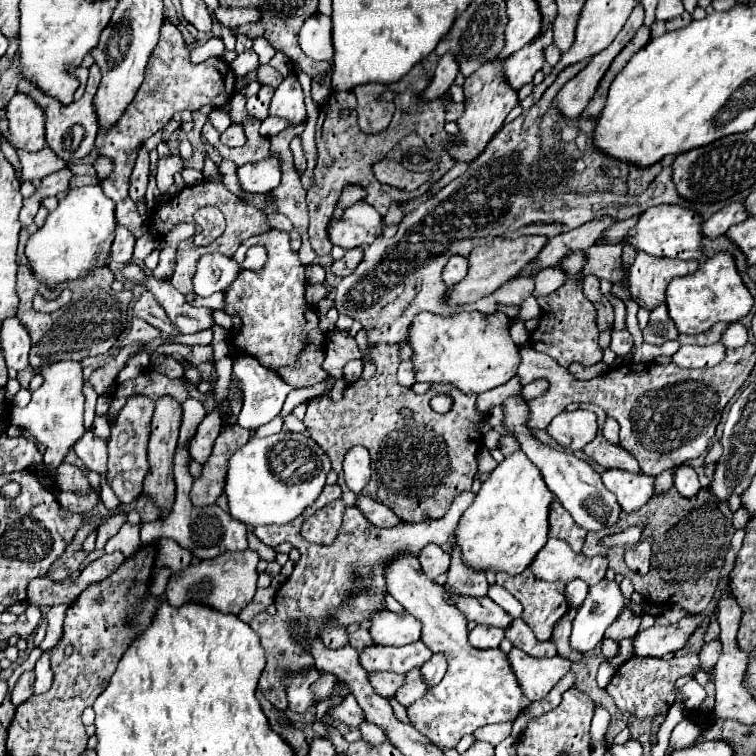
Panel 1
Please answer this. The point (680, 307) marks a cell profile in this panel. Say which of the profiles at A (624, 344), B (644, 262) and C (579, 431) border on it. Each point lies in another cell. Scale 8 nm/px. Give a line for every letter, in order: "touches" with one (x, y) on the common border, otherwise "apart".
A: apart
B: touches (674, 278)
C: apart

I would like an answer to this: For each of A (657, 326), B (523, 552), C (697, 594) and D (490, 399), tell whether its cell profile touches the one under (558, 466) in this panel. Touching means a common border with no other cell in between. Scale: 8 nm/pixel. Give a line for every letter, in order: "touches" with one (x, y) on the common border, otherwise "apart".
A: apart
B: touches (539, 471)
C: touches (599, 530)
D: touches (508, 398)

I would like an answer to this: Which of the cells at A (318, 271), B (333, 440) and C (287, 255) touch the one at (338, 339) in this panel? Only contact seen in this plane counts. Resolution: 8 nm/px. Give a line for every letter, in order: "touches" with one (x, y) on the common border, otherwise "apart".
A: apart
B: touches (340, 398)
C: touches (324, 358)

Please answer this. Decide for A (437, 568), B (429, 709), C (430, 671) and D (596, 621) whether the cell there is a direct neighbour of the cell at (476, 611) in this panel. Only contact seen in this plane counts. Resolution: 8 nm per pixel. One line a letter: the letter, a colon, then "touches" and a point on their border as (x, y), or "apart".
A: apart
B: touches (456, 607)
C: apart
D: apart

